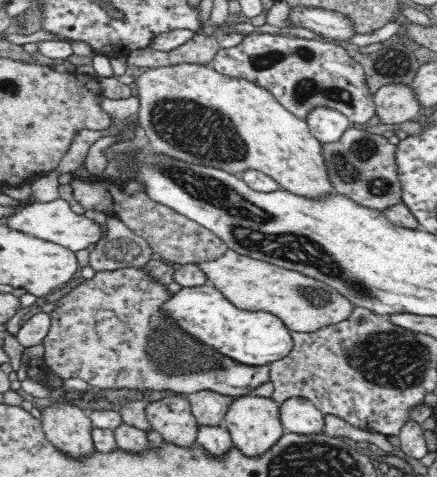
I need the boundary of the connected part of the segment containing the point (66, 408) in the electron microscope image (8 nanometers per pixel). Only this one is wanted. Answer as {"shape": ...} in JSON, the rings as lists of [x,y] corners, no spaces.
{"shape":[[[72,403],[51,406],[40,404],[45,437],[69,457],[84,457],[96,450],[92,441],[91,420],[87,411]]]}

